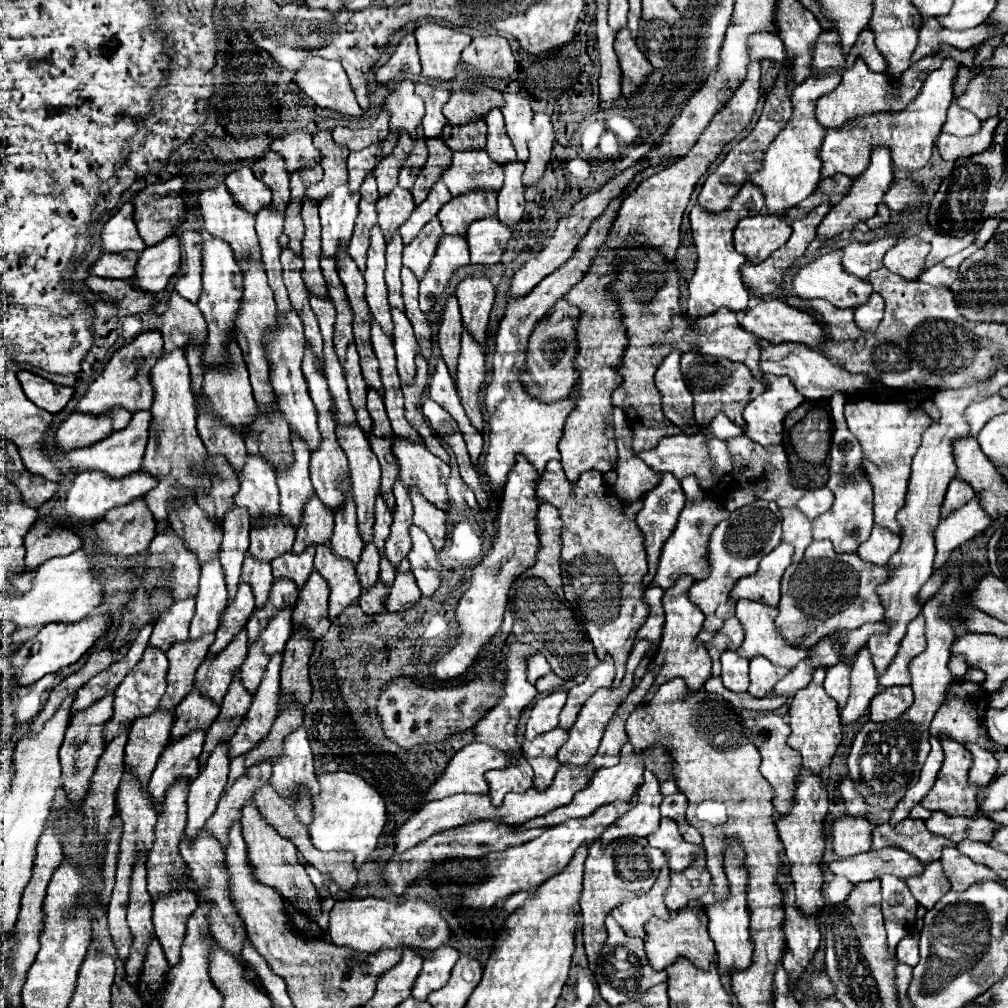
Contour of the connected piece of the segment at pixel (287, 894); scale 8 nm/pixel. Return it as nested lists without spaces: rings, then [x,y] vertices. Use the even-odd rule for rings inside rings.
[[[253,802],[243,808],[241,824],[243,824],[243,838],[247,844],[247,860],[249,860],[251,868],[255,868],[255,880],[263,880],[263,884],[271,884],[271,888],[275,888],[285,900],[295,902],[295,910],[299,910],[303,914],[311,912],[311,916],[315,916],[315,920],[317,920],[321,916],[319,894],[317,894],[317,888],[313,886],[313,882],[309,880],[303,864],[299,862],[297,848],[289,840],[283,840],[283,836],[279,836],[275,832],[275,828],[271,828],[261,818],[261,814]]]

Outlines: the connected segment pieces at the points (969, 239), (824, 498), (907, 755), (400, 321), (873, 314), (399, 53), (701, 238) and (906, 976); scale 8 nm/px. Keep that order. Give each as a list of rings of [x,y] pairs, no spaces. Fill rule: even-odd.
[[[969,232],[969,234],[961,236],[961,238],[949,236],[949,234],[937,234],[937,236],[931,240],[931,252],[929,252],[927,260],[925,260],[925,268],[931,268],[931,266],[935,266],[937,262],[941,262],[941,260],[945,260],[945,258],[961,252],[963,248],[967,248],[969,244],[973,244],[975,236],[977,236],[975,232]]]
[[[827,486],[817,488],[817,490],[807,490],[805,496],[797,502],[797,508],[809,518],[815,520],[819,514],[827,512],[831,508],[833,500],[831,500],[831,490]]]
[[[953,576],[943,584],[941,592],[923,606],[927,648],[925,652],[915,656],[909,664],[911,688],[915,692],[913,706],[893,722],[875,724],[869,720],[853,740],[849,754],[849,776],[851,780],[855,780],[855,790],[869,804],[877,804],[881,808],[895,808],[897,800],[905,794],[905,790],[911,784],[915,784],[915,780],[919,780],[921,766],[925,764],[925,758],[931,750],[929,724],[935,712],[939,710],[939,704],[943,704],[943,696],[947,694],[947,688],[953,684],[953,676],[947,668],[947,662],[951,658],[951,644],[955,642],[955,634],[951,620],[943,616],[941,610],[951,606],[957,588],[959,588],[959,578]]]
[[[393,308],[393,324],[395,324],[395,352],[397,352],[397,370],[401,382],[413,384],[415,380],[415,356],[419,354],[419,344],[413,334],[413,326],[407,316]]]
[[[873,292],[869,302],[855,310],[855,324],[861,330],[875,332],[875,328],[879,326],[881,318],[883,318],[883,298],[877,292]]]
[[[409,34],[395,48],[395,54],[389,58],[389,62],[375,72],[375,76],[377,76],[379,84],[387,84],[387,82],[401,80],[403,76],[419,74],[419,72],[421,72],[421,64],[419,64],[415,36]]]
[[[747,180],[743,184],[743,188],[739,190],[739,194],[733,198],[729,210],[723,210],[713,216],[709,216],[709,212],[701,210],[699,206],[695,206],[691,210],[689,218],[691,218],[693,244],[697,248],[697,256],[699,256],[695,274],[689,282],[686,314],[691,321],[697,320],[701,316],[709,316],[709,314],[717,312],[721,306],[727,306],[733,312],[747,308],[749,292],[743,286],[741,274],[739,274],[739,266],[745,262],[745,258],[739,252],[735,252],[735,248],[733,248],[733,230],[739,224],[739,220],[743,220],[747,216],[757,216],[763,206],[765,206],[765,202],[763,202],[761,190],[757,186],[753,186],[751,180]]]
[[[897,964],[897,990],[899,990],[899,996],[907,994],[907,988],[909,988],[909,982],[911,982],[911,972],[913,972],[911,966]]]

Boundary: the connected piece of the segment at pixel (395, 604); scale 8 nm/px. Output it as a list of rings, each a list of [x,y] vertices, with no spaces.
[[[403,560],[397,568],[397,576],[395,576],[395,584],[391,586],[391,594],[387,598],[387,612],[403,612],[411,606],[415,606],[421,598],[421,592],[417,588],[415,576],[411,572],[409,560]]]

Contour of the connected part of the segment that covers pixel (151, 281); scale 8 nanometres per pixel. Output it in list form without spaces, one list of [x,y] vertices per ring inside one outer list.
[[[169,236],[163,242],[149,246],[141,252],[141,258],[137,262],[137,274],[129,282],[137,288],[143,288],[145,292],[159,294],[165,290],[171,276],[175,276],[181,268],[181,250],[179,250],[179,238]]]

